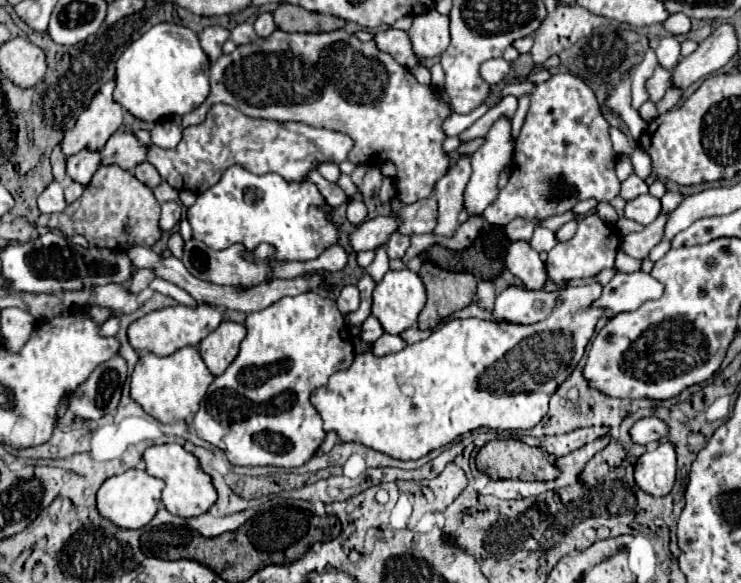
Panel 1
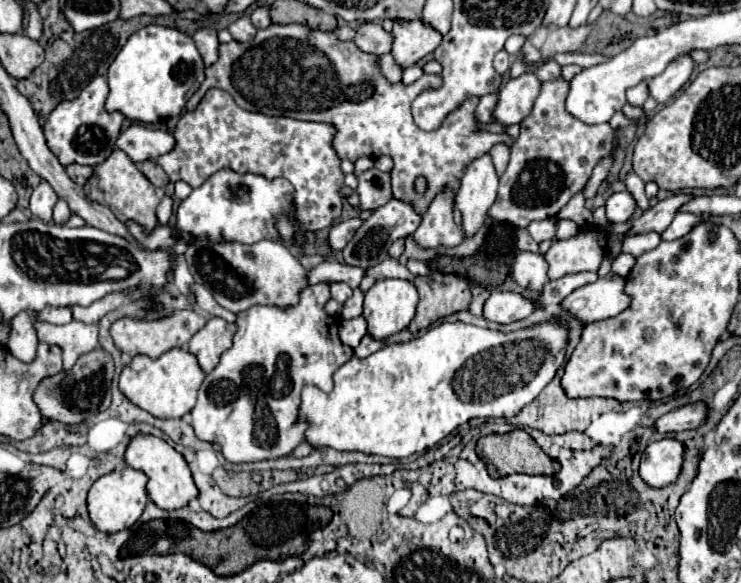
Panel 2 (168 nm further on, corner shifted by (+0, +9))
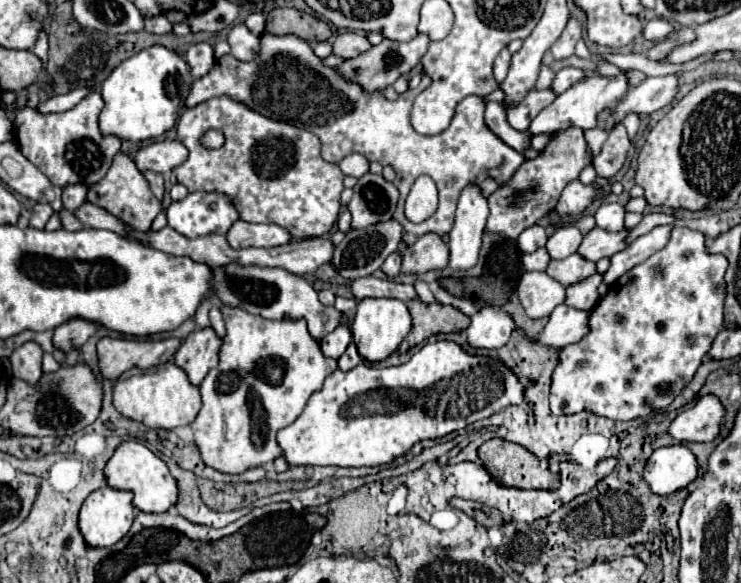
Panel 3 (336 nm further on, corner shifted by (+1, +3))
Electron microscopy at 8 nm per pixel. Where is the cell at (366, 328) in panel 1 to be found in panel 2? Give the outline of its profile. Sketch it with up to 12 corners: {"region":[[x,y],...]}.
{"region":[[364,316],[342,320],[340,340],[352,348],[368,332]]}

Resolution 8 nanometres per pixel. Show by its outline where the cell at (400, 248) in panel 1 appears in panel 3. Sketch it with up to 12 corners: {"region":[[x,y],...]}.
{"region":[[397,252],[387,256],[381,270],[387,278],[395,278],[401,268]]}

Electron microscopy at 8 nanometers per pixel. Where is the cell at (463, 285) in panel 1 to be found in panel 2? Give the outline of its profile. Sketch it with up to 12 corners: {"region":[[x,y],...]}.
{"region":[[416,276],[420,304],[412,332],[470,306],[464,276]]}

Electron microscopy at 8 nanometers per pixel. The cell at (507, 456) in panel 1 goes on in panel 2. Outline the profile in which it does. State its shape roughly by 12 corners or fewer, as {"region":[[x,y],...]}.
{"region":[[524,430],[478,440],[496,476],[556,474]]}

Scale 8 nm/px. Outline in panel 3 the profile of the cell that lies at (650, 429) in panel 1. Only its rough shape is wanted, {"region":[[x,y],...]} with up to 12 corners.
{"region":[[701,396],[669,426],[681,442],[713,442],[725,418],[721,400]]}

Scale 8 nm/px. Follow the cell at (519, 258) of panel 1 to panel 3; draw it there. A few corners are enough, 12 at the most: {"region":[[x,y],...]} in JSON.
{"region":[[527,272],[517,296],[529,318],[563,304],[565,288],[547,272]]}

